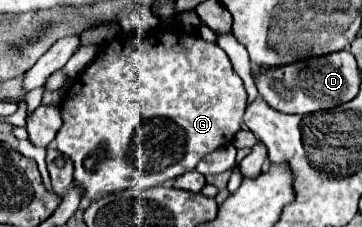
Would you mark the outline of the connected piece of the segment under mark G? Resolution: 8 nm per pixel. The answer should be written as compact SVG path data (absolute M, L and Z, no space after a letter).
M145 33L137 37L111 41L105 49L101 49L93 65L89 65L79 75L79 81L73 81L73 85L67 89L63 99L63 127L55 137L55 145L61 153L73 159L75 163L73 185L83 187L83 197L95 199L99 193L115 193L121 189L149 189L149 187L163 185L169 179L175 179L175 175L183 175L185 171L195 169L195 165L203 155L215 151L217 147L233 143L235 133L241 129L245 107L247 107L247 91L243 87L243 81L235 73L227 53L217 43L205 41L199 35L191 35L191 33Z

